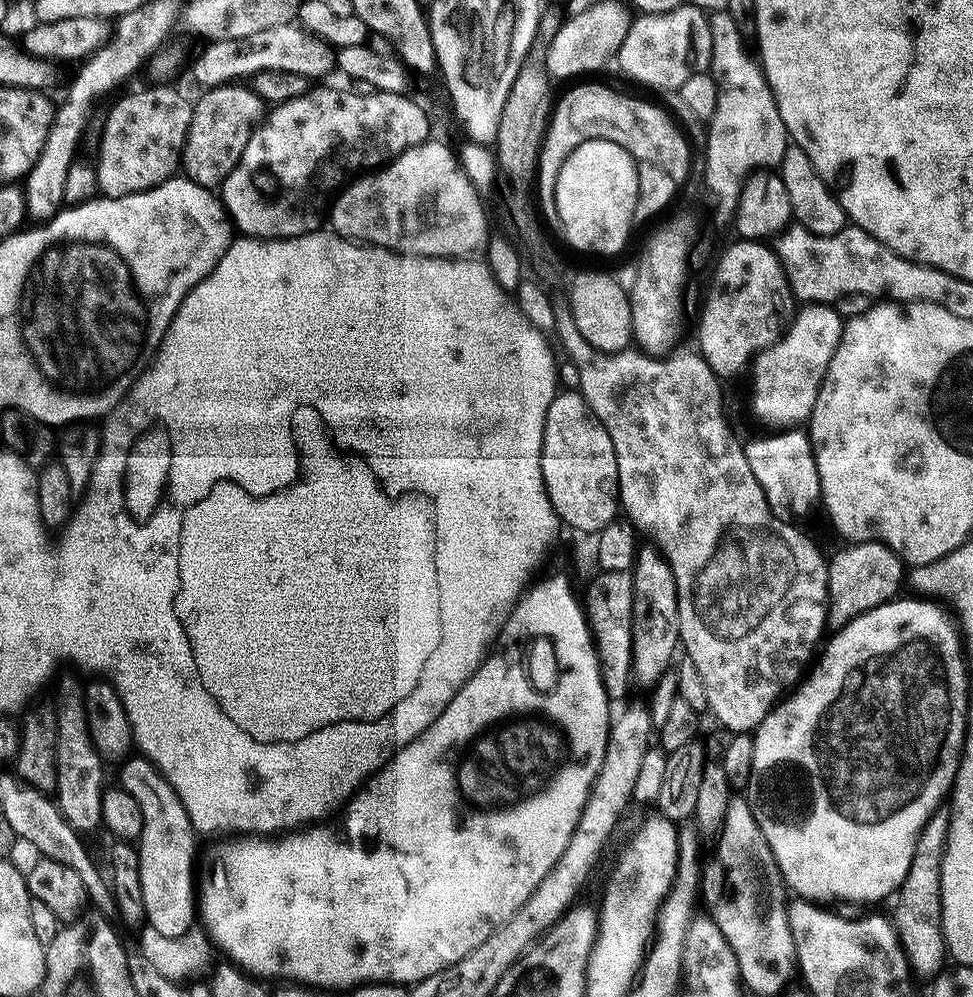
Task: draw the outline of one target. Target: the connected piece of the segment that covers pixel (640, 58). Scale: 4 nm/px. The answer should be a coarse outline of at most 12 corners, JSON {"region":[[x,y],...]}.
{"region":[[682,2],[628,25],[620,68],[678,90],[709,71],[709,13]]}

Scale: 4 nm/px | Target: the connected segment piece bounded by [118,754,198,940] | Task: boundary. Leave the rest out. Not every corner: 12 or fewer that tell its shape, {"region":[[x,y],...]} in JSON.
{"region":[[151,760],[119,787],[142,806],[140,901],[147,927],[193,925],[197,833]]}

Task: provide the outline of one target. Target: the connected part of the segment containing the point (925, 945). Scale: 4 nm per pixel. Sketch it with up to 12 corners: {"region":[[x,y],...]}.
{"region":[[950,812],[926,822],[895,893],[913,973],[945,967],[942,862]]}

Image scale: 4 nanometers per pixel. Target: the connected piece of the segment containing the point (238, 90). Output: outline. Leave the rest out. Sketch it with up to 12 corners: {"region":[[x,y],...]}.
{"region":[[240,82],[199,94],[182,172],[212,190],[266,115]]}

